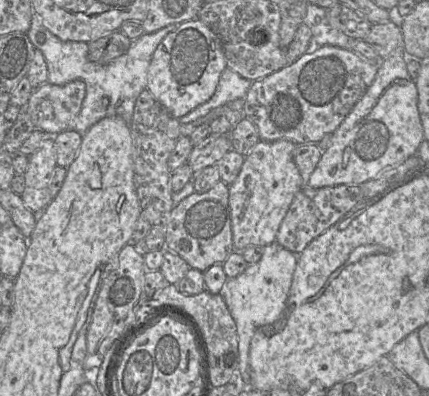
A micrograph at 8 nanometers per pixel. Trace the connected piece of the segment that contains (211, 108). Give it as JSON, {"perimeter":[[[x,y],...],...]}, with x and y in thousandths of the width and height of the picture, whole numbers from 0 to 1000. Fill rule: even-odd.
{"perimeter":[[[529,169],[494,245],[415,301],[422,341],[443,343],[457,321],[522,290],[527,278],[564,283],[569,247],[587,210]]]}

